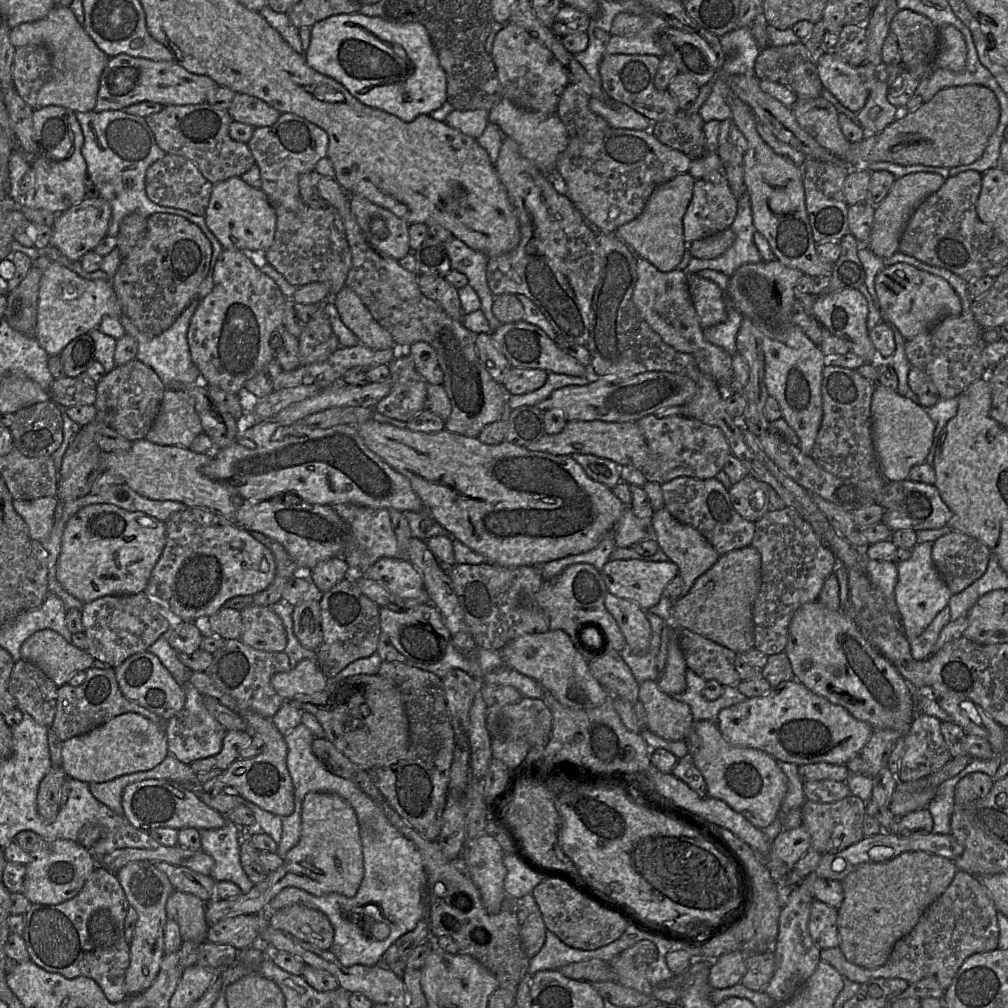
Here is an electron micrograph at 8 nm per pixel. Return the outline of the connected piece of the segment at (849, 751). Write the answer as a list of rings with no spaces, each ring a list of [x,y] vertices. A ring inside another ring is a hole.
[[[797,680],[781,682],[762,696],[722,709],[716,724],[732,745],[756,748],[777,761],[798,766],[819,762],[846,764],[874,731],[869,723],[856,719],[844,707],[813,693]]]

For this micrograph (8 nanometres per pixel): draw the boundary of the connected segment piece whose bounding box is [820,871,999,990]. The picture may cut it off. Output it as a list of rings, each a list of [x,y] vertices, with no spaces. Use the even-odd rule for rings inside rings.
[[[958,871],[948,888],[925,910],[914,929],[898,940],[887,962],[876,969],[866,969],[849,962],[839,947],[821,950],[821,961],[833,966],[843,978],[863,984],[873,978],[900,978],[909,983],[925,977],[934,977],[943,989],[947,989],[964,961],[974,954],[998,949],[999,927],[996,906],[981,885],[978,877],[964,871]]]

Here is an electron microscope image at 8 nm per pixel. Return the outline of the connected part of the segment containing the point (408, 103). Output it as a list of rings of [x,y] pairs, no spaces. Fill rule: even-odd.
[[[361,13],[334,15],[317,22],[311,27],[311,41],[309,48],[305,52],[305,59],[307,64],[312,69],[342,84],[349,91],[349,93],[362,104],[395,115],[405,122],[413,121],[420,114],[430,115],[432,111],[437,110],[447,101],[447,81],[445,72],[440,66],[427,29],[420,23],[393,23],[379,17],[365,16]]]

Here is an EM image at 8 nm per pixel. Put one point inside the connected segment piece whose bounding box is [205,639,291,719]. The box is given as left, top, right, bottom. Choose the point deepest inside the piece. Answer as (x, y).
(244, 673)

